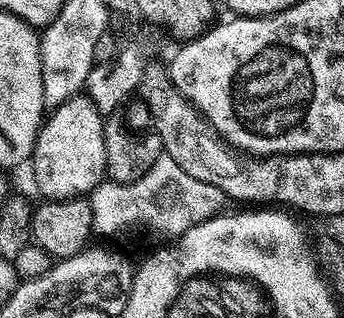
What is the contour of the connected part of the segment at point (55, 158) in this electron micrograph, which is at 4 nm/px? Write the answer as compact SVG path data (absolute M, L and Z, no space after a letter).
M86 96L73 97L46 115L29 159L40 199L60 202L66 198L81 198L90 195L104 181L107 172L104 121L104 115Z

